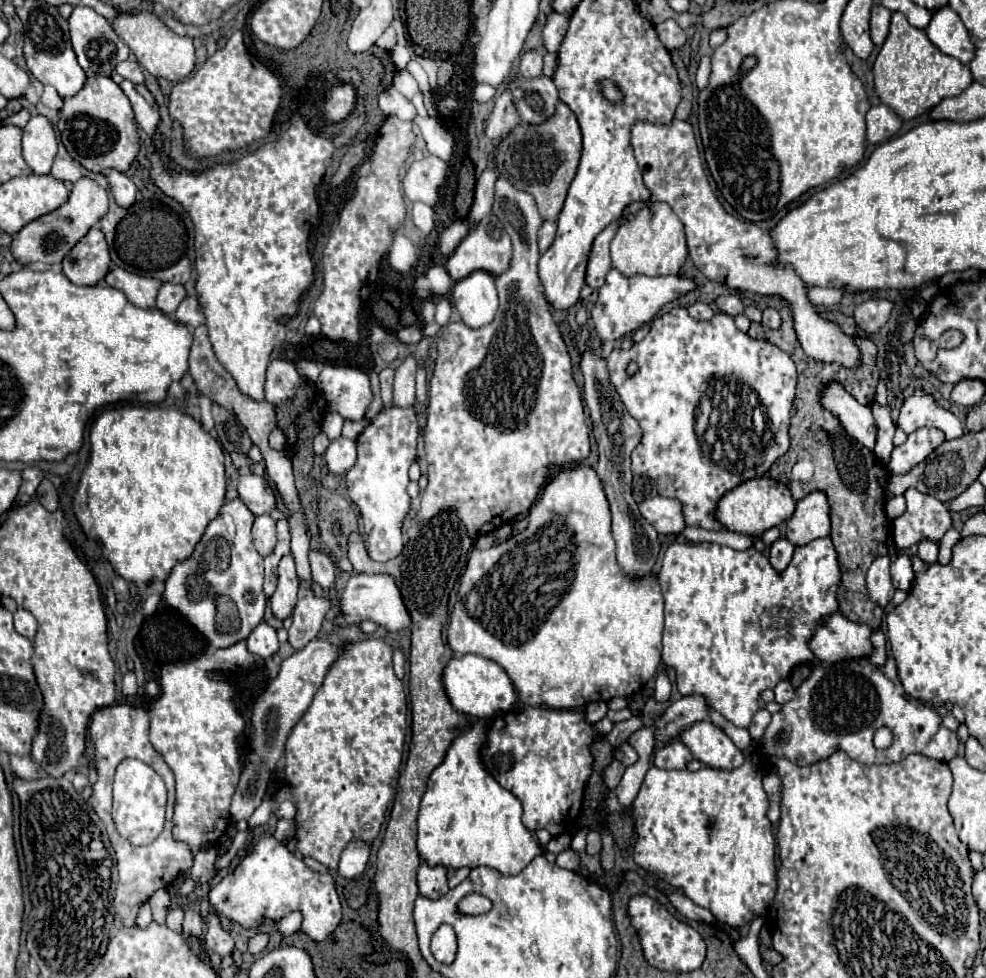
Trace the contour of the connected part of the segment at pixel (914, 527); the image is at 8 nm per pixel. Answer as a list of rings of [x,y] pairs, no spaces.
[[[908,488],[904,492],[908,510],[894,520],[892,538],[896,542],[896,550],[910,548],[924,538],[940,542],[944,532],[952,526],[952,516],[948,506],[940,500],[918,492],[916,488]]]

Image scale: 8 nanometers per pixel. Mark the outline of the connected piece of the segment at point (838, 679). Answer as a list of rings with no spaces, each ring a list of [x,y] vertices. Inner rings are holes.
[[[866,658],[830,666],[820,664],[796,690],[794,700],[784,704],[780,712],[772,714],[772,722],[762,738],[752,740],[752,746],[744,748],[742,754],[754,764],[760,764],[758,754],[762,754],[768,758],[788,758],[798,766],[820,762],[836,750],[844,750],[860,764],[892,764],[904,760],[908,754],[924,754],[948,762],[958,754],[960,740],[956,732],[946,730],[940,722],[942,718],[932,708],[904,692],[896,674],[894,658],[886,660],[880,670],[876,670]],[[882,726],[892,730],[894,740],[890,748],[876,750],[872,738]]]

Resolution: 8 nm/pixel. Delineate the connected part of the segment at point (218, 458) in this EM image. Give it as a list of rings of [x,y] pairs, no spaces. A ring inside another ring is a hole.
[[[136,406],[136,408],[110,408],[110,410],[104,410],[92,424],[90,428],[90,444],[92,444],[92,454],[90,454],[90,460],[88,460],[88,466],[86,470],[82,472],[82,478],[80,478],[80,484],[78,484],[78,490],[76,490],[76,496],[74,496],[74,514],[84,530],[84,534],[92,540],[98,540],[102,544],[102,550],[104,550],[104,556],[108,558],[108,562],[112,564],[112,568],[116,570],[116,574],[120,574],[126,582],[134,584],[134,586],[142,586],[142,584],[150,584],[154,580],[160,580],[164,582],[168,578],[168,574],[172,572],[172,568],[178,564],[178,562],[184,562],[186,558],[190,558],[192,550],[196,548],[196,544],[200,542],[206,526],[218,516],[220,512],[220,506],[224,504],[224,494],[226,494],[226,476],[224,476],[224,454],[222,454],[222,448],[220,444],[208,434],[202,430],[202,426],[186,416],[184,412],[180,412],[178,408],[156,408],[156,406]]]

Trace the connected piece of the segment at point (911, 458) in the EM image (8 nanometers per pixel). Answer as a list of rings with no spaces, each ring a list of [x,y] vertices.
[[[920,428],[912,432],[902,446],[896,446],[892,450],[890,462],[888,462],[890,472],[906,474],[942,442],[944,442],[944,434],[936,428]]]

